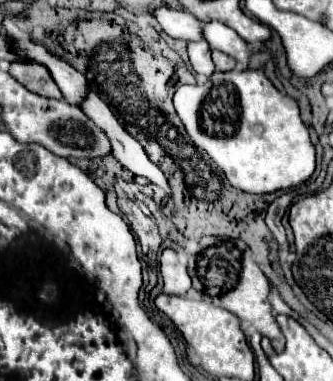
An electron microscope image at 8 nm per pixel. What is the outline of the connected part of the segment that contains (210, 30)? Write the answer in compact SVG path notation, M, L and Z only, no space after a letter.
M214 20L214 22L208 22L202 26L202 36L210 44L212 50L220 50L220 52L232 56L244 68L248 68L250 50L246 50L246 42L232 28Z

